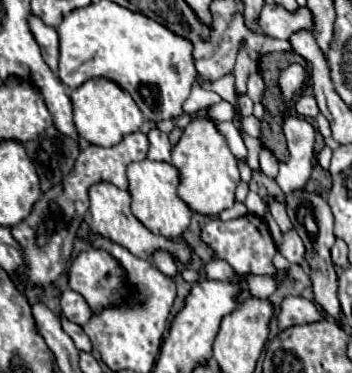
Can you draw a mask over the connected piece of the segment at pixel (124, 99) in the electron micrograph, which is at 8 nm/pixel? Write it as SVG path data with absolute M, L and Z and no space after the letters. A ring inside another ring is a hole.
M95 77L85 81L81 87L69 93L69 99L73 103L73 121L79 137L83 137L93 145L101 147L117 145L125 135L139 131L139 127L145 121L133 97L127 91L123 91L117 83L105 77Z

